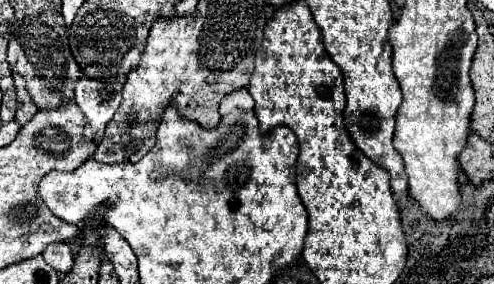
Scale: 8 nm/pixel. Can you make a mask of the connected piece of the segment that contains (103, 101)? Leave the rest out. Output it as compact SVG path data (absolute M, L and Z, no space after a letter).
M81 78L75 86L75 104L79 106L79 110L85 114L85 130L83 130L83 138L93 142L99 136L99 130L105 130L105 126L109 124L109 120L113 118L115 110L121 104L121 88L123 84L117 80L93 80L93 78Z

